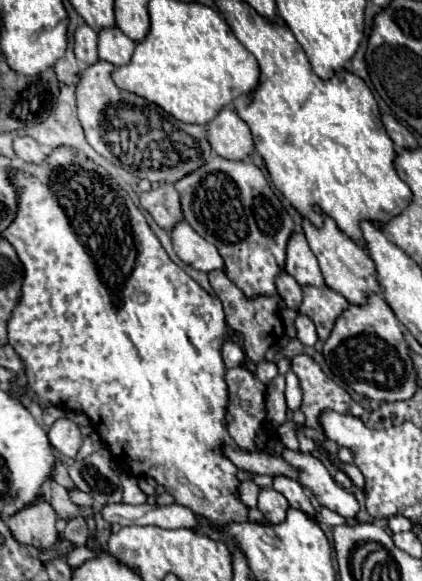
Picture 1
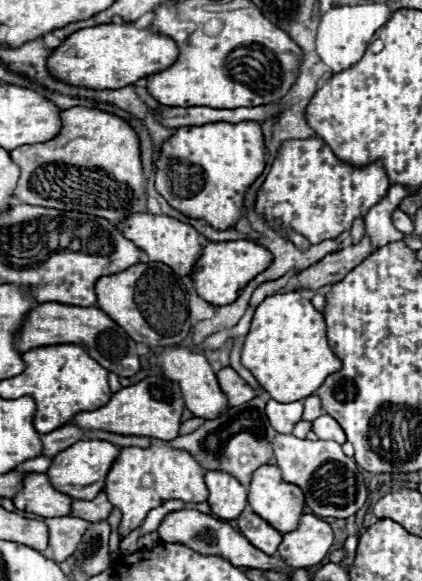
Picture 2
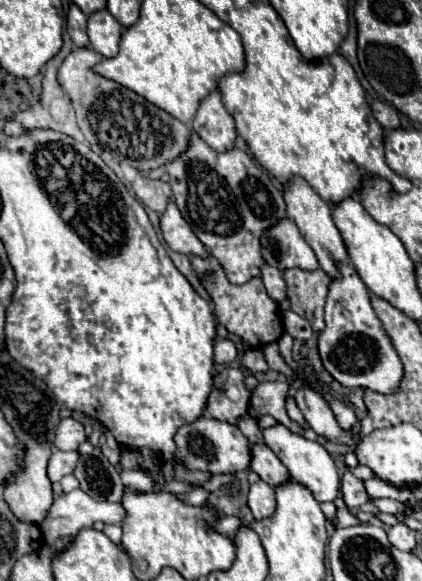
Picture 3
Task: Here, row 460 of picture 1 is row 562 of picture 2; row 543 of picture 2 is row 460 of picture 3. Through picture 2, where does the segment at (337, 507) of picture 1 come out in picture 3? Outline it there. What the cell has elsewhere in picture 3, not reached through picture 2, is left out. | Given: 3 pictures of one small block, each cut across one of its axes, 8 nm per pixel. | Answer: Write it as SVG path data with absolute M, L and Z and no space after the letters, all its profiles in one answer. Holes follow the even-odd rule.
M282 422L262 430L262 434L264 434L266 446L272 448L274 454L282 460L282 464L288 468L290 476L294 480L302 482L304 486L308 486L318 502L332 502L338 496L340 478L338 478L338 472L336 472L336 464L322 444L306 440L302 434L296 434L290 428L286 428Z

